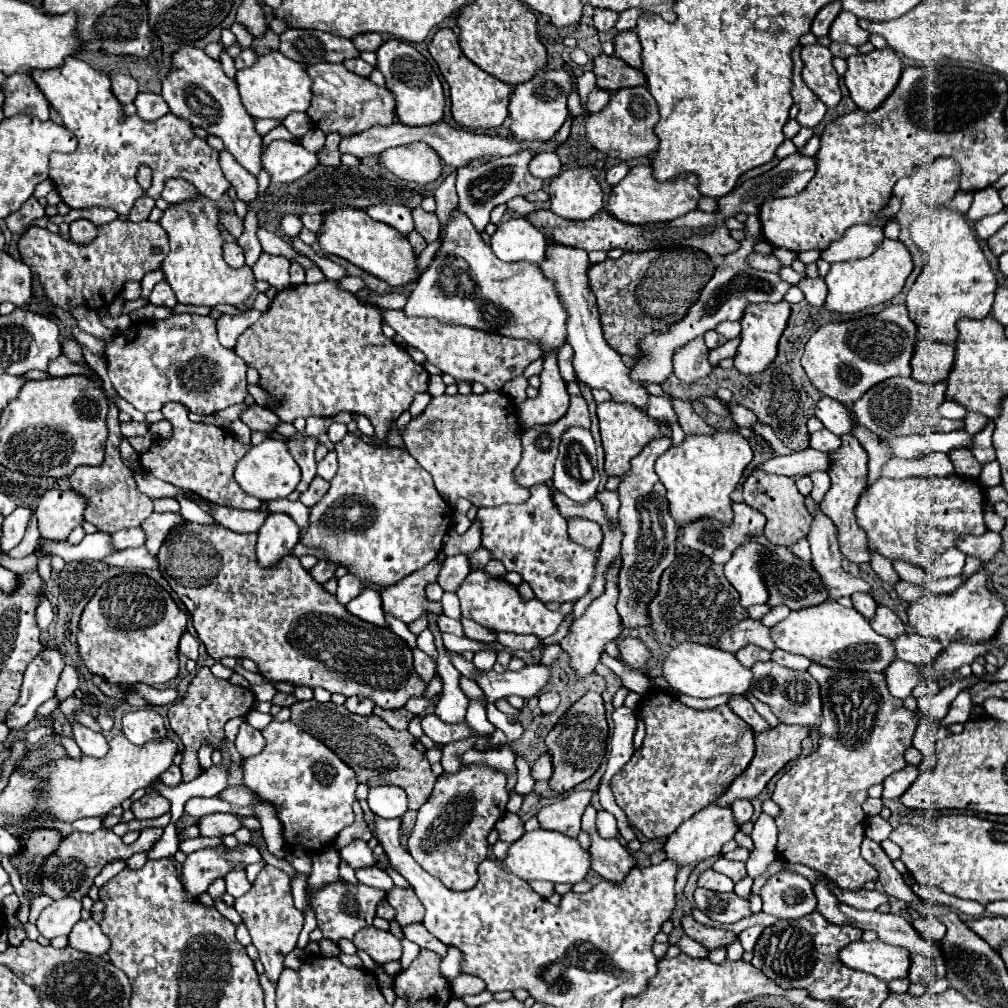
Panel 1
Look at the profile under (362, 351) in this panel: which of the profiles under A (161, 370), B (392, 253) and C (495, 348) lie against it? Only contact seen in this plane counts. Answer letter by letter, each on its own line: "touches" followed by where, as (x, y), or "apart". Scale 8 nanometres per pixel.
A: touches (241, 358)
B: apart
C: touches (380, 315)

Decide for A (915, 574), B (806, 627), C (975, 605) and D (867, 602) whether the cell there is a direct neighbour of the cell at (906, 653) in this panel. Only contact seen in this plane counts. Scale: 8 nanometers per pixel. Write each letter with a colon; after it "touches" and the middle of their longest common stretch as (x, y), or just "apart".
A: apart
B: touches (895, 649)
C: touches (927, 636)
D: apart

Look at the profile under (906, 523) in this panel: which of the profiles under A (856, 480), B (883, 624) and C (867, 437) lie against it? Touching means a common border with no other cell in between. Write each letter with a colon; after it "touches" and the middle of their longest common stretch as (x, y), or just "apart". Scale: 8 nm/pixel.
A: touches (857, 521)
B: apart
C: touches (874, 482)

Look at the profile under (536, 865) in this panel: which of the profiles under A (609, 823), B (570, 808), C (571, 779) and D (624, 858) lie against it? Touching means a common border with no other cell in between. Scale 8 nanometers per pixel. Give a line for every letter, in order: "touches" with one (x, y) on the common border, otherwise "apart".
A: apart
B: touches (558, 832)
C: apart
D: touches (590, 857)

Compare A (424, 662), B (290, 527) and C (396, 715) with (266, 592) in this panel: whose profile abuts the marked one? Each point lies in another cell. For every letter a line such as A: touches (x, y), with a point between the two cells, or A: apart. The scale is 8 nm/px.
A: touches (416, 670)
B: touches (257, 557)
C: touches (388, 708)

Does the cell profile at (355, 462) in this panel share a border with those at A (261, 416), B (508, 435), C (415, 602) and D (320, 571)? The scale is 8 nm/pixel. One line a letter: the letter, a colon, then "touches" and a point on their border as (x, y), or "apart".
A: apart
B: touches (431, 478)
C: touches (410, 574)
D: touches (333, 562)

